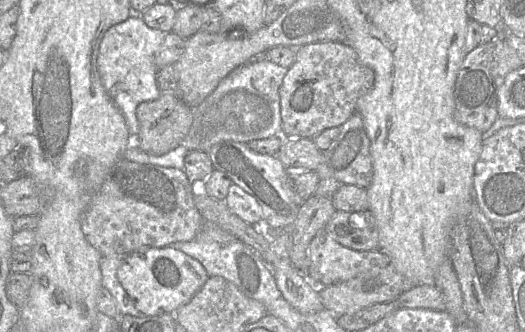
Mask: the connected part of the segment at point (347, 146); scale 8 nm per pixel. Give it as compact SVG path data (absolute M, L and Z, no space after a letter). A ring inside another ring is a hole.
M354 112L341 126L336 141L322 152L322 161L315 170L320 180L334 178L342 184L355 185L367 189L373 177L370 140L367 136L361 115Z

